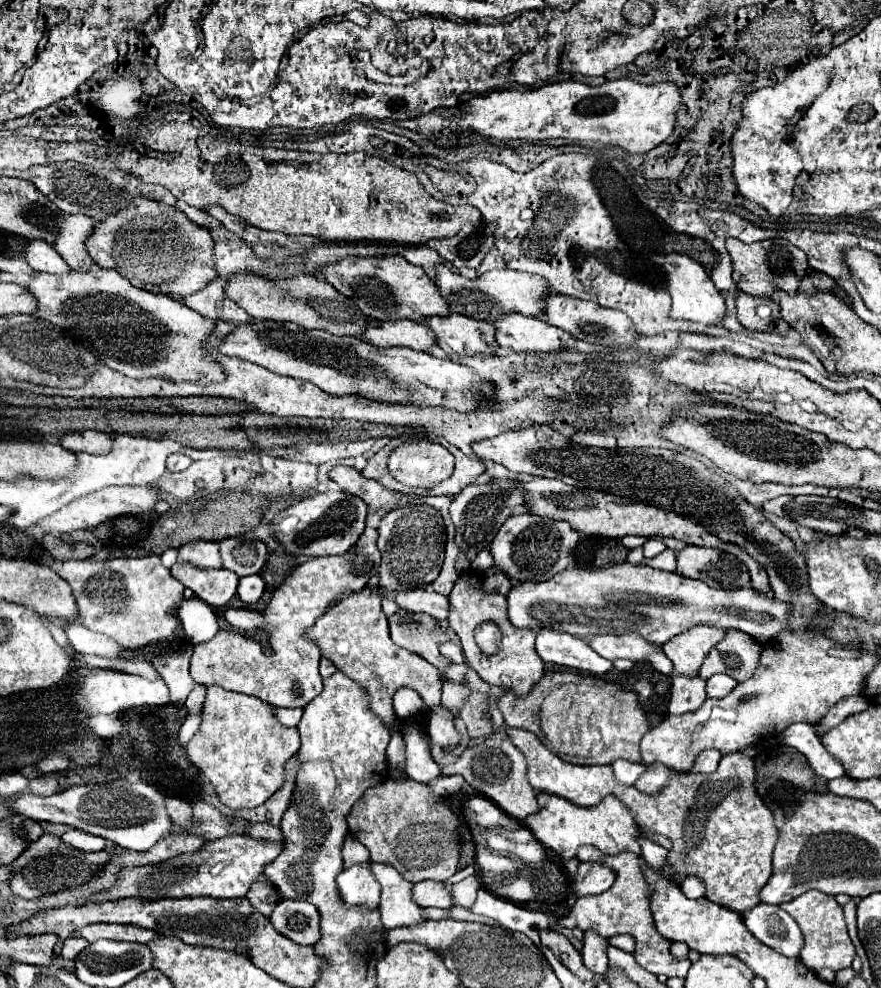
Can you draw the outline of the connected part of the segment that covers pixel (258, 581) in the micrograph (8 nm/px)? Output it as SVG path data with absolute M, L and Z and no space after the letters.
M260 575L242 577L238 583L238 597L242 599L242 603L256 603L262 597L264 587L266 587L266 583Z

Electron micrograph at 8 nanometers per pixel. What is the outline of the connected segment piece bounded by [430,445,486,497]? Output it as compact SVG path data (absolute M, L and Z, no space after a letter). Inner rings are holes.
M450 445L450 451L456 455L456 469L454 475L442 483L438 483L436 487L430 489L430 495L458 495L458 491L462 491L466 485L470 485L478 475L482 475L486 471L484 461L480 459L470 459L466 457L460 449L456 449L454 445Z

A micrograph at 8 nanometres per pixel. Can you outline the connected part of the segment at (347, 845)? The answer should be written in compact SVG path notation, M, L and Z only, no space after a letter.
M348 835L344 839L344 847L342 847L342 857L344 857L344 869L354 867L358 863L370 863L370 853L366 851L366 847L362 843L358 843L358 839L354 839L352 835Z

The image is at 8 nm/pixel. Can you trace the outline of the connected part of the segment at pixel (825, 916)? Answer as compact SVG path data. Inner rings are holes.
M812 889L788 903L782 903L780 907L796 919L796 923L800 925L800 929L804 933L804 947L800 951L800 961L806 967L810 967L812 971L820 971L822 967L840 971L840 969L848 969L852 965L852 959L856 957L856 949L854 949L848 929L846 929L842 905L836 903L834 895Z

